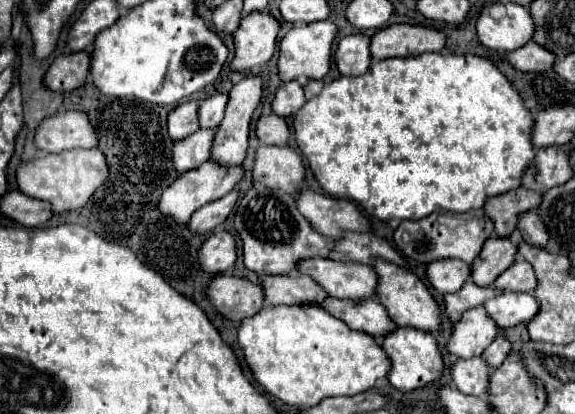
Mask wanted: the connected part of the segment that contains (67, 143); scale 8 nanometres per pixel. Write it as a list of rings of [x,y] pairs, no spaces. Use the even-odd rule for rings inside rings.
[[[82,111],[56,113],[42,121],[36,131],[36,145],[46,153],[62,153],[66,149],[90,149],[98,145],[98,135]]]

